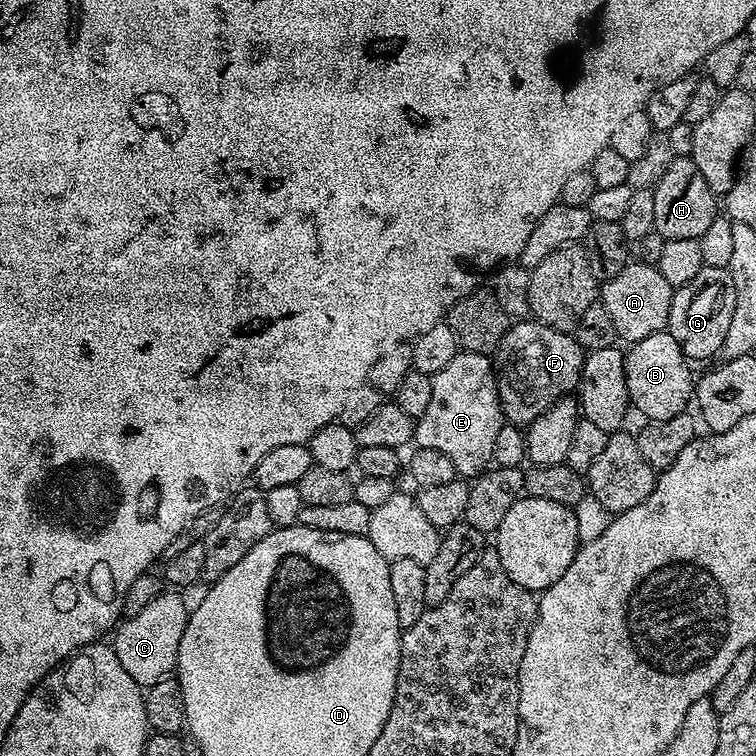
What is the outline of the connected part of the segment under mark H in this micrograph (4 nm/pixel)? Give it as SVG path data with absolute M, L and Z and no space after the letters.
M678 156L666 166L666 174L652 189L654 194L654 230L662 234L665 240L674 238L690 238L699 240L710 222L718 214L717 193L706 186L706 178L702 178L698 166L694 166L691 156Z

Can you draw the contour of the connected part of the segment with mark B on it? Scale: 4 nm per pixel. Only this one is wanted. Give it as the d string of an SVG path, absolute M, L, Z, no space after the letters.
M666 330L655 332L650 334L650 338L635 341L629 348L632 349L627 349L624 365L626 390L631 407L635 411L637 408L648 422L674 418L688 412L694 400L693 365L670 333Z

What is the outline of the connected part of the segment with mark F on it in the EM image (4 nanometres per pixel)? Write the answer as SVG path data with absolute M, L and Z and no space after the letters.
M535 318L513 323L494 353L496 389L505 421L527 426L552 404L577 391L585 351L575 335L541 324Z

